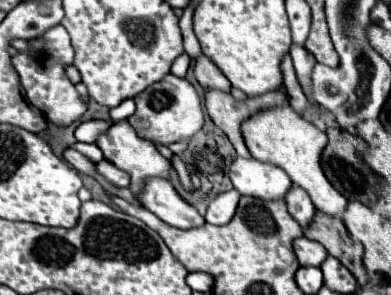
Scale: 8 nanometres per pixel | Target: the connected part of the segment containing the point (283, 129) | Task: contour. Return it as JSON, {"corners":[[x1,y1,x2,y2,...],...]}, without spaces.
{"corners":[[285,104,273,106,273,110,261,110,259,114,253,114,253,118,245,120,245,126,241,126,241,134,253,158,261,162,273,162,275,166,283,168,291,182,301,186,311,196,313,206,325,212,325,198,331,198,331,184,319,166,321,150,327,144,325,132,315,128,289,104]]}

